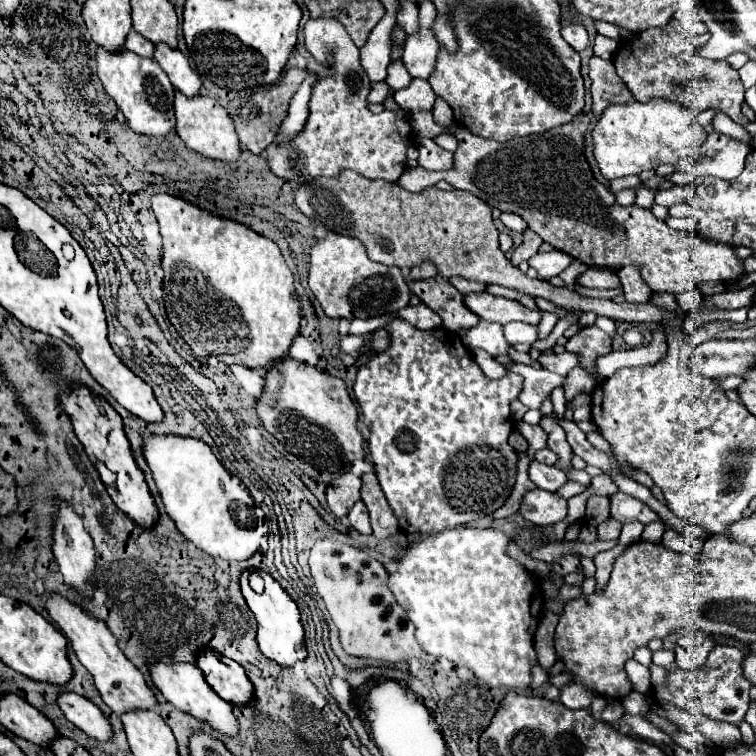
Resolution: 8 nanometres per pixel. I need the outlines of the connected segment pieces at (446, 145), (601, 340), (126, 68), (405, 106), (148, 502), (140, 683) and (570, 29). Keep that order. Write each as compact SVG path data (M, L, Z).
M440 134L440 136L436 136L436 138L434 138L434 142L436 142L438 146L442 146L444 150L450 150L450 152L454 152L454 150L456 150L456 146L458 146L458 142L456 142L456 136L454 136L454 134Z
M588 326L588 328L580 328L580 332L566 342L566 350L578 352L580 366L586 368L592 376L596 376L594 374L594 360L596 360L596 356L612 350L612 340L598 326Z
M96 48L96 74L108 96L124 112L124 118L134 132L166 136L174 130L174 86L154 58L146 60L144 56L134 56L134 52L126 48L122 48L122 52L106 52L106 48Z
M412 78L412 82L406 88L394 94L394 100L402 106L402 110L406 110L408 114L414 114L414 112L432 110L436 102L436 94L426 80Z
M74 388L70 394L62 394L60 404L64 408L64 412L70 416L72 424L74 424L74 432L78 436L78 440L84 444L84 450L90 458L92 464L102 462L108 470L112 470L116 474L116 490L110 490L110 498L114 500L114 504L128 514L128 518L132 522L136 522L138 526L144 526L146 530L154 528L154 520L158 516L158 508L154 504L154 496L148 490L148 484L144 480L144 472L138 468L134 456L132 456L132 448L130 442L124 434L124 424L120 414L102 398L96 396L94 392L90 392L88 388Z
M60 594L48 596L46 610L50 612L52 620L60 626L64 636L72 642L72 648L74 648L78 660L82 662L82 666L92 674L94 684L96 684L98 692L102 694L102 700L116 714L130 712L130 708L150 708L150 710L158 708L158 700L156 700L154 690L146 684L142 672L134 664L130 664L130 660L120 652L114 636L110 636L110 630L106 628L104 622L96 620L94 616L88 616L82 608L70 604Z
M572 22L572 24L566 24L564 28L562 28L562 38L574 48L574 50L584 50L586 48L586 44L588 44L588 32L586 32L586 28L582 26L582 24L576 24L576 22Z

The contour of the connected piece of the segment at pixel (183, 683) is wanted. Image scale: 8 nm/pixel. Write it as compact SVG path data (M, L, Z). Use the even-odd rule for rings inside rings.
M154 662L150 666L152 672L152 682L156 684L156 688L164 694L164 698L168 702L172 702L178 710L198 718L200 722L206 722L208 726L212 726L216 732L230 736L230 738L238 738L240 730L238 730L238 720L234 716L234 706L228 704L226 700L222 700L212 688L210 684L206 684L202 672L198 666L194 664L164 664L164 662Z

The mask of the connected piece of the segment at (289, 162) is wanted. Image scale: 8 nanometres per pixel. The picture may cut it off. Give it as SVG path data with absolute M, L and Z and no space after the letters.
M312 18L304 26L306 50L318 60L324 60L324 52L330 48L334 52L332 70L336 76L322 78L310 98L310 116L306 128L300 136L278 146L268 146L266 158L270 170L276 176L304 184L316 176L338 176L342 168L354 170L370 180L396 182L406 168L406 146L412 138L410 124L402 112L386 110L382 114L372 114L366 104L370 92L370 80L360 66L360 50L350 40L344 26L334 18Z

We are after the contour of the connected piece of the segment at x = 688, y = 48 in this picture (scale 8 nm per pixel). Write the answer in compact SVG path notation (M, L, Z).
M672 18L662 28L638 32L632 36L632 40L622 42L614 56L614 66L638 102L664 98L686 108L694 108L694 112L714 108L728 114L736 124L748 126L750 120L740 110L744 102L744 88L738 70L732 68L726 60L706 60L696 52L696 48L706 44L708 38L710 34L702 34L692 38L692 44L688 44L688 34L684 34L680 22Z

